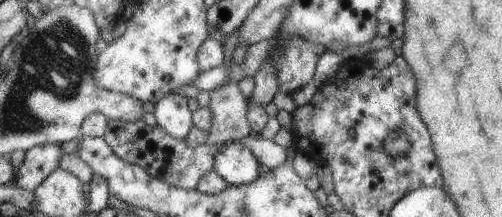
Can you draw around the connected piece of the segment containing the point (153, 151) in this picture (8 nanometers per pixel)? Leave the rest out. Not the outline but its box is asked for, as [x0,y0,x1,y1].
[104,119,227,191]

